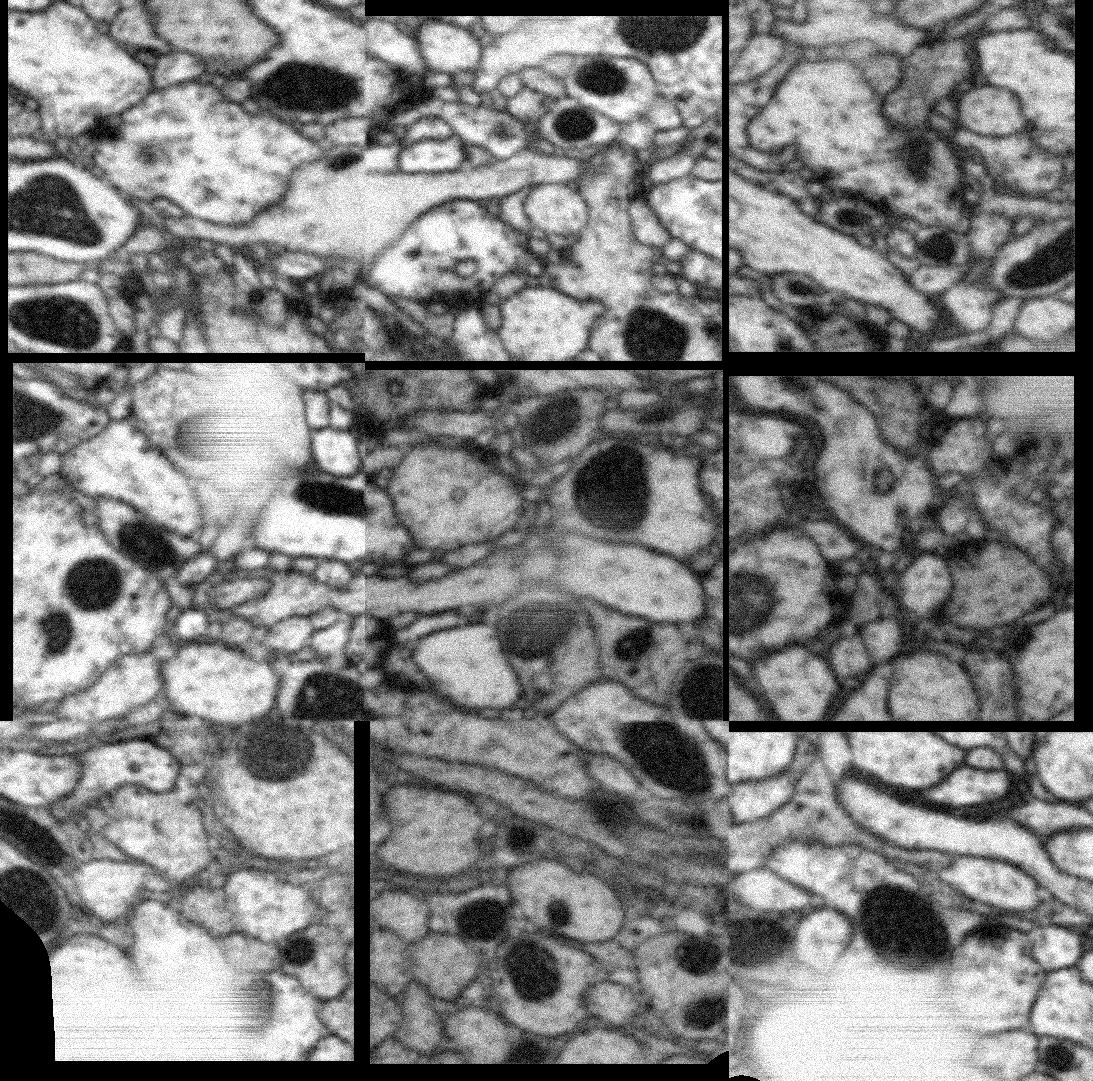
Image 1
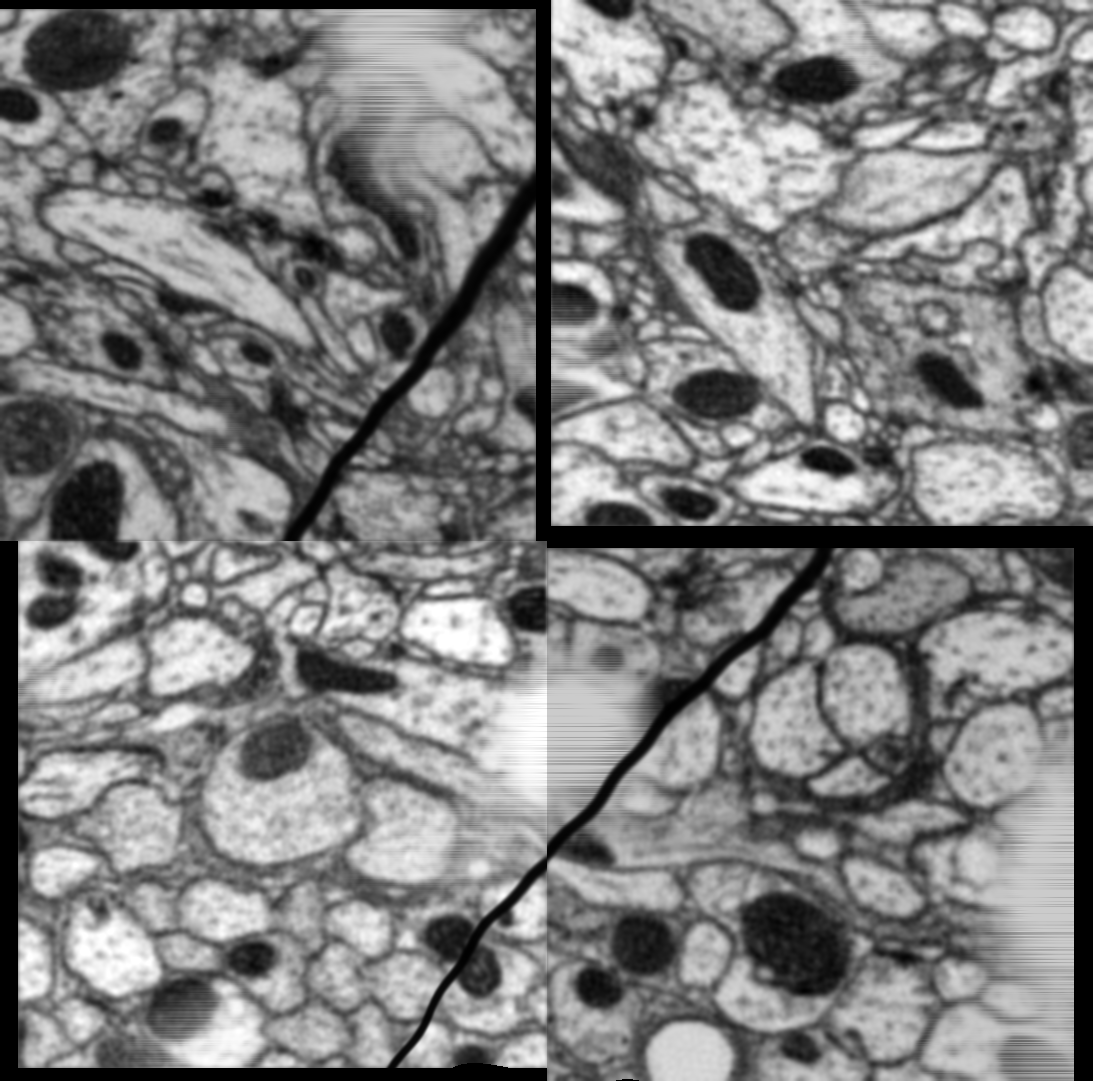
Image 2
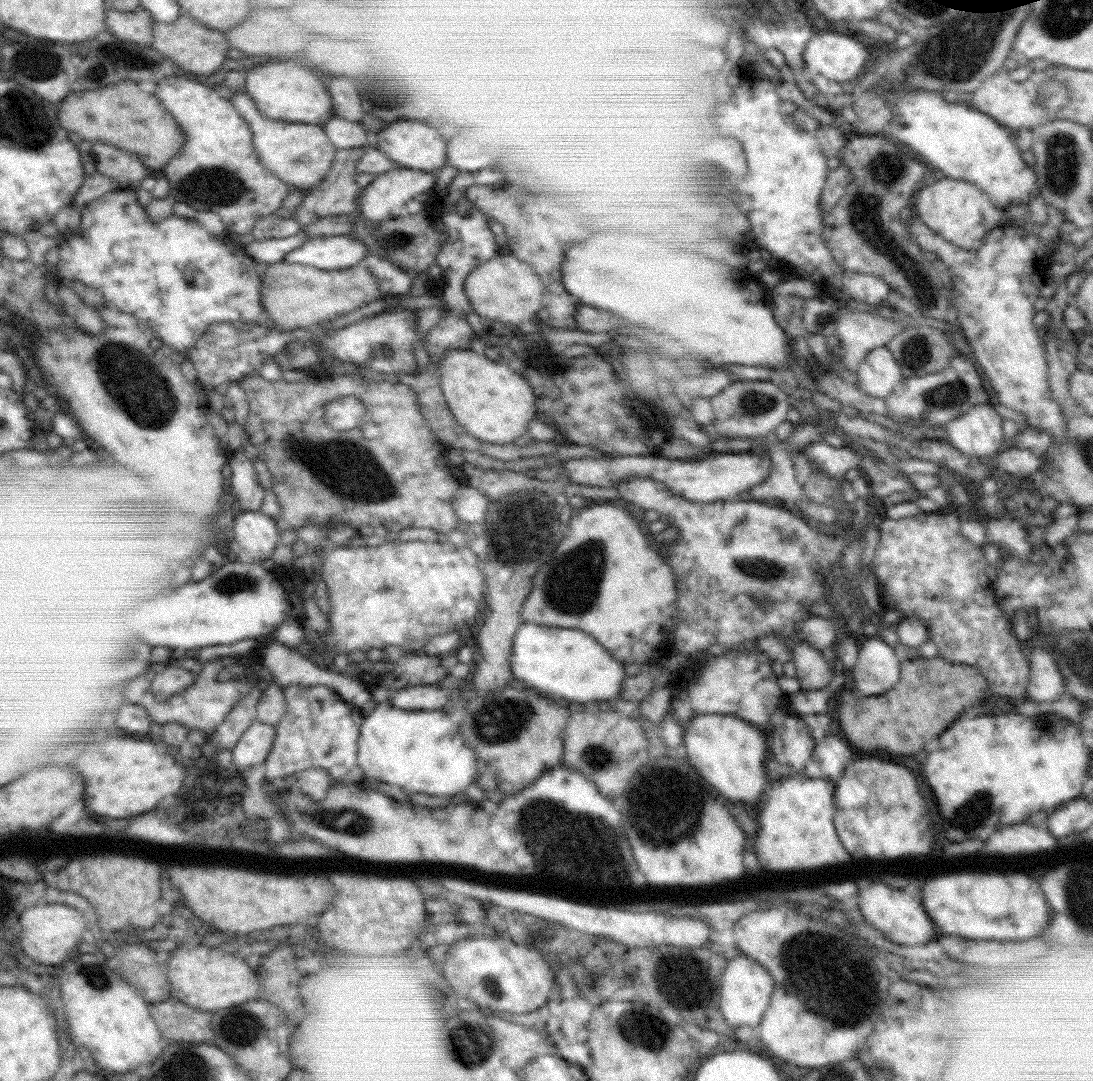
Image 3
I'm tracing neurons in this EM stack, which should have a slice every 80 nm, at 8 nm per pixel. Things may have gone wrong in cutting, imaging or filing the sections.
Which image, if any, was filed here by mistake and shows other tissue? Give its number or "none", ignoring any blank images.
none

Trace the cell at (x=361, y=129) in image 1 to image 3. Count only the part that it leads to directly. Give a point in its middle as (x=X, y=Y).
(x=274, y=251)

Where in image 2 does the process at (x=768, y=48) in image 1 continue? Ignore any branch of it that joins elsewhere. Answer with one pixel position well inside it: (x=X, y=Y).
(x=179, y=120)

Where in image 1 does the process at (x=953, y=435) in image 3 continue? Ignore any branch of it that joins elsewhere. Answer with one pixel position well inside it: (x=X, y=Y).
(x=1043, y=319)

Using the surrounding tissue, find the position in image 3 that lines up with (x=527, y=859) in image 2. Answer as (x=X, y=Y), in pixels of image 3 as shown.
(x=492, y=917)

